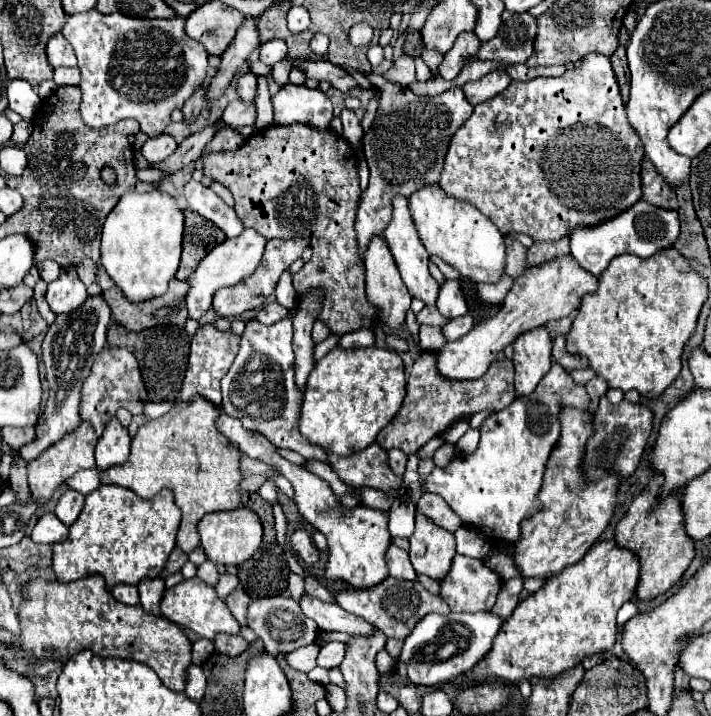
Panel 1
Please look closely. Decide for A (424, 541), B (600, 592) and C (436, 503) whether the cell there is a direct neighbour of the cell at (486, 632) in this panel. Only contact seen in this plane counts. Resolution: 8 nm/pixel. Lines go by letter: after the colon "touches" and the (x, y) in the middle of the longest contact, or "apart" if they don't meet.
A: apart
B: touches (490, 648)
C: apart

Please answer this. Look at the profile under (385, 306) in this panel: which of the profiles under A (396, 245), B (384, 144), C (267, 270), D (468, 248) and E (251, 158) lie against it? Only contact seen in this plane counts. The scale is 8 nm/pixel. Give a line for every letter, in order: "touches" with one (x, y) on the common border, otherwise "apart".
A: touches (396, 265)
B: touches (368, 243)
C: apart
D: apart
E: touches (366, 292)

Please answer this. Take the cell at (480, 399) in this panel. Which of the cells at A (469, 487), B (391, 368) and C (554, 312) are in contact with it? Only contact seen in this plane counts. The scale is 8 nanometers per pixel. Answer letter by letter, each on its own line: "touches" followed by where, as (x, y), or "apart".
A: touches (506, 407)
B: touches (396, 412)
C: touches (459, 380)

